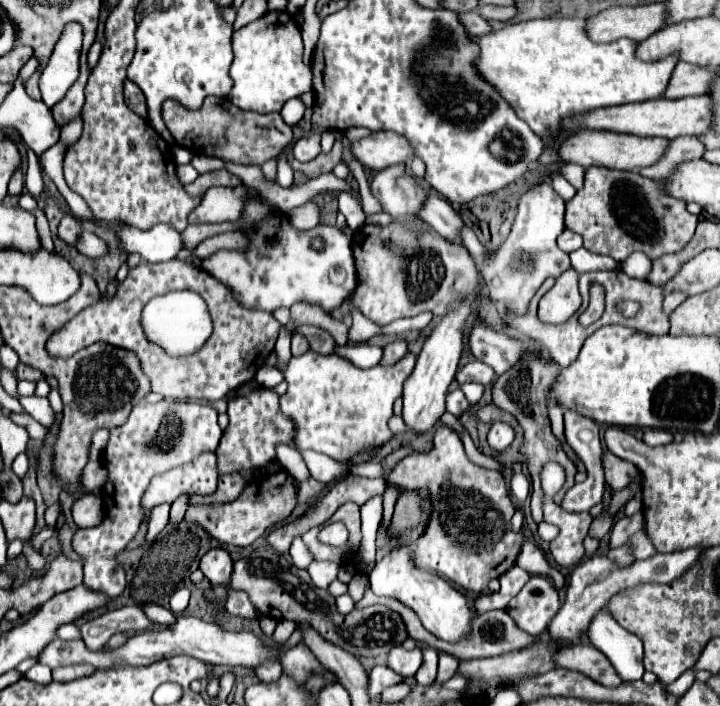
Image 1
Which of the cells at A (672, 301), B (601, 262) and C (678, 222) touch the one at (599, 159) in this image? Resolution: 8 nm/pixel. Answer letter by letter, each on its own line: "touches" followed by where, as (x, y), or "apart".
A: apart
B: apart
C: touches (612, 168)

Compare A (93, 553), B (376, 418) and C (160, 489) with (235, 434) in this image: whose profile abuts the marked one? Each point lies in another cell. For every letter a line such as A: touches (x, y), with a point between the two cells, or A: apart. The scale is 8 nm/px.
A: touches (218, 442)
B: touches (288, 416)
C: touches (216, 464)

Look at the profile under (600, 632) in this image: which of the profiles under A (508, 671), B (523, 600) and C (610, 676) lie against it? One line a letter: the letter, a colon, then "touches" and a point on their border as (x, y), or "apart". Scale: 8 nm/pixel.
A: touches (590, 620)
B: apart
C: touches (605, 656)

